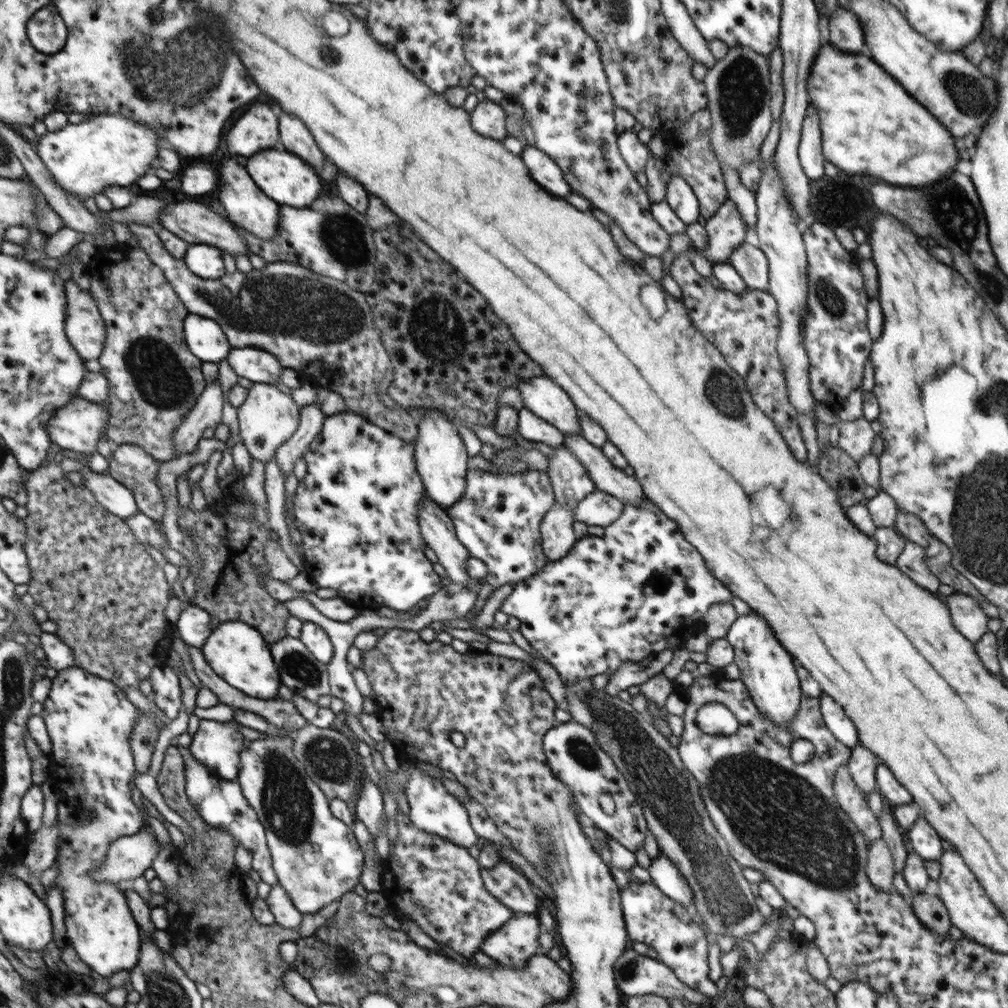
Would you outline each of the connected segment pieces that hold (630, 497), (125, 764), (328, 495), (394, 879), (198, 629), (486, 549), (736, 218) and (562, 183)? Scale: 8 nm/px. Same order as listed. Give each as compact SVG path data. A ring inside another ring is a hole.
M581 435L565 436L563 445L582 463L598 491L615 496L624 506L639 505L645 498L638 479L634 475L626 475L622 469L615 468L600 447L590 444Z
M77 667L60 670L58 671L58 674L56 674L56 677L51 679L50 692L43 703L43 710L40 713L46 724L47 732L52 744L50 752L53 756L51 776L55 775L57 778L65 779L66 781L69 781L71 785L70 790L67 791L60 791L58 787L55 787L60 793L60 801L74 806L76 804L76 811L74 812L76 822L73 824L63 824L63 822L59 822L58 820L58 824L61 826L61 831L59 838L57 838L59 840L56 860L58 877L56 877L55 884L63 891L62 898L64 900L66 939L68 939L69 944L74 948L76 954L80 957L80 960L83 960L90 969L94 970L94 972L97 972L100 976L104 976L107 979L120 970L131 970L132 967L135 967L141 952L140 946L142 929L139 927L138 922L135 921L134 914L131 913L126 891L120 890L119 884L112 885L110 883L96 883L96 881L94 881L94 872L96 872L103 863L104 857L107 855L108 847L110 847L118 837L128 837L138 833L140 826L142 826L140 812L138 812L138 808L134 806L134 802L130 800L130 788L128 788L128 784L130 784L130 780L132 780L132 775L134 775L134 770L136 770L136 768L134 768L135 756L133 755L131 736L133 736L133 728L135 728L135 724L137 724L137 720L139 720L141 713L141 709L139 709L139 707L128 698L127 694L117 684L114 684L112 681L105 680L103 677L94 676ZM78 802L84 804L86 808L86 816L82 816L81 811L77 809Z
M337 413L326 418L320 433L309 446L309 450L304 454L303 458L308 466L307 474L302 480L293 497L293 513L296 517L296 527L302 535L302 546L304 548L303 558L306 560L307 577L313 583L318 584L322 588L332 588L337 590L337 596L341 599L348 600L352 604L355 602L374 602L375 607L381 605L394 608L398 611L406 611L412 606L416 606L420 600L428 598L434 594L441 586L441 577L432 569L433 563L424 555L422 548L426 545L422 535L420 535L420 527L417 521L417 504L422 497L426 497L425 486L421 481L420 474L416 469L415 442L408 443L399 437L393 436L391 433L385 432L382 428L366 421L362 416L353 413Z
M401 811L396 814L396 820L398 836L389 846L382 874L382 894L400 920L414 922L436 943L445 944L473 961L484 939L517 914L489 895L480 876L479 861L468 853L467 848L418 830L412 826L409 816Z
M190 604L183 608L176 622L178 632L187 645L201 648L210 636L211 614L198 605Z
M528 469L522 474L492 474L482 470L468 470L464 494L448 510L447 515L452 519L458 541L468 549L471 557L480 559L487 566L484 582L494 588L511 584L514 586L536 574L548 563L542 550L542 536L539 530L540 521L552 508L555 501L553 486L549 476L544 472Z
M730 199L723 203L712 218L707 219L704 228L708 233L708 244L698 251L711 263L728 262L732 251L744 242L748 231Z
M527 144L523 148L521 159L528 167L530 176L544 191L560 198L567 198L569 194L572 194L572 189L555 159Z

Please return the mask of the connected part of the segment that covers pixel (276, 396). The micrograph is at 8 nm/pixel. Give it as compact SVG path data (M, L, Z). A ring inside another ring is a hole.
M253 382L252 387L248 390L247 398L237 410L240 441L244 443L252 459L264 464L272 461L279 447L294 437L300 425L300 407L291 396L280 392L276 385L268 383Z

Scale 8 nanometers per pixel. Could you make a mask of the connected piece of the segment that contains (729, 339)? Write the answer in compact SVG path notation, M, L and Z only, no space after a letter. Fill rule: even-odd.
M680 253L670 264L670 276L682 291L682 301L693 325L722 354L724 360L740 375L758 409L776 425L778 433L800 463L807 461L801 429L796 421L799 413L790 403L788 388L777 351L780 319L776 299L767 290L746 289L735 293L716 290L710 279L693 267L687 253Z

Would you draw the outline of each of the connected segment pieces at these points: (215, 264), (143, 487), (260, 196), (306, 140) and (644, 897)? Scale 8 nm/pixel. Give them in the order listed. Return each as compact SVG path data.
M190 244L183 260L196 276L220 280L222 275L228 273L222 255L223 251L215 245Z
M122 444L112 454L107 473L132 491L141 513L162 523L165 500L156 485L161 463L140 445Z
M232 158L222 160L217 168L217 173L220 184L219 201L227 210L228 220L264 241L274 241L273 238L277 235L281 206L278 206L275 200L266 196L263 190L255 182L252 182L253 178L248 176L246 168L240 166L236 160L232 160Z
M277 110L279 120L280 140L287 151L294 152L304 162L312 165L319 174L324 164L324 153L316 144L315 138L304 122L296 116Z
M635 879L626 888L620 889L620 904L630 939L654 949L658 953L657 960L670 967L680 982L710 998L717 998L720 990L708 977L708 936L692 921L691 911L670 899L652 882Z

